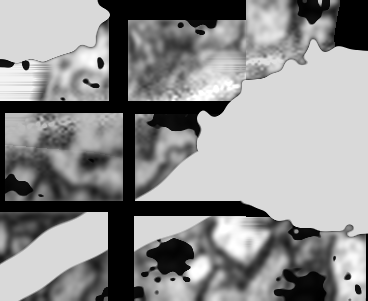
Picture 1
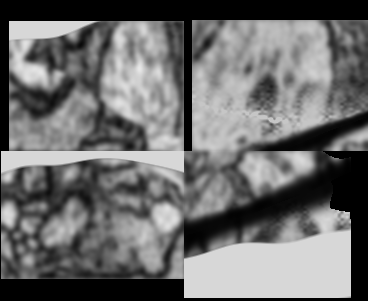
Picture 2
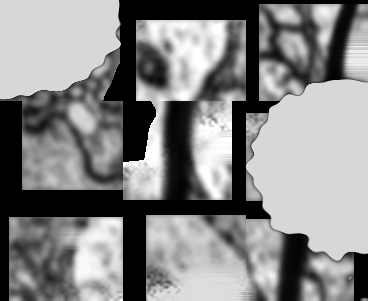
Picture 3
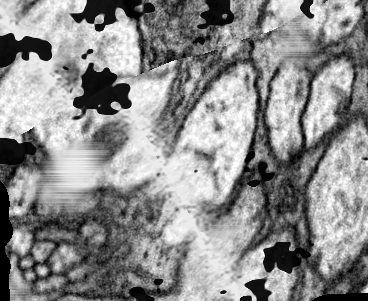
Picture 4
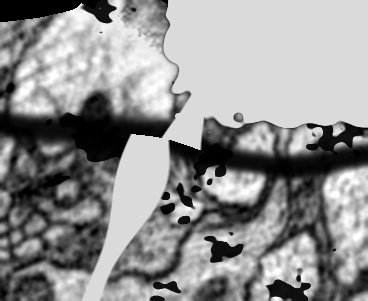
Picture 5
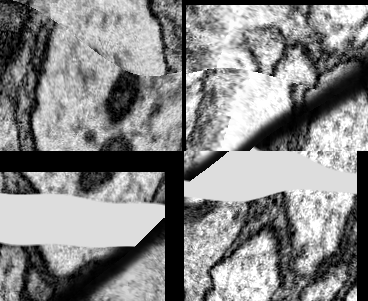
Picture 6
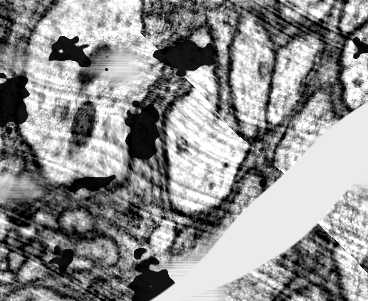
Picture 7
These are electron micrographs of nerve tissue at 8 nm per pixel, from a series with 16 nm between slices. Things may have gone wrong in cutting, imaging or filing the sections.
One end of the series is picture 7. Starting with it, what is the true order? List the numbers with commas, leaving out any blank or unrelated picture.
7, 6, 5, 4, 3, 2, 1

